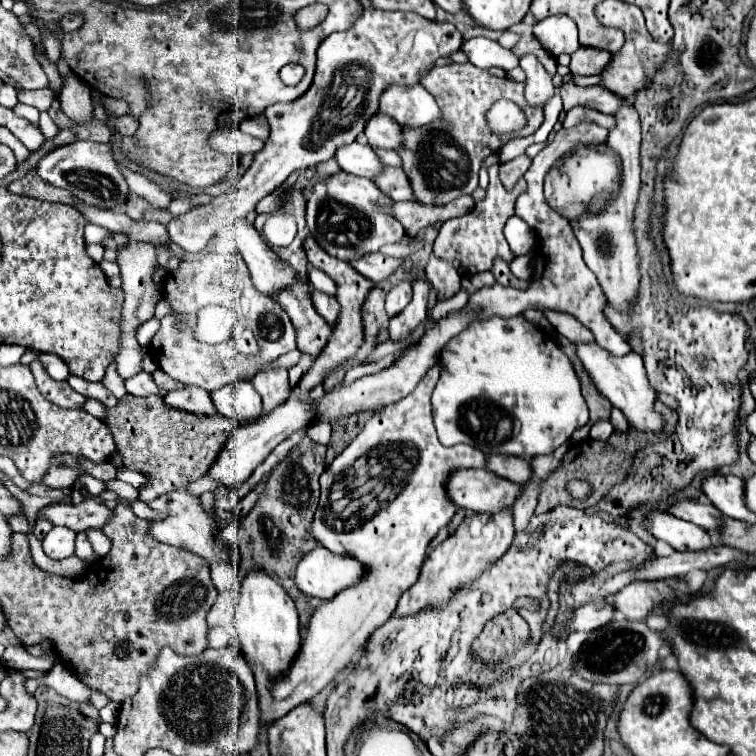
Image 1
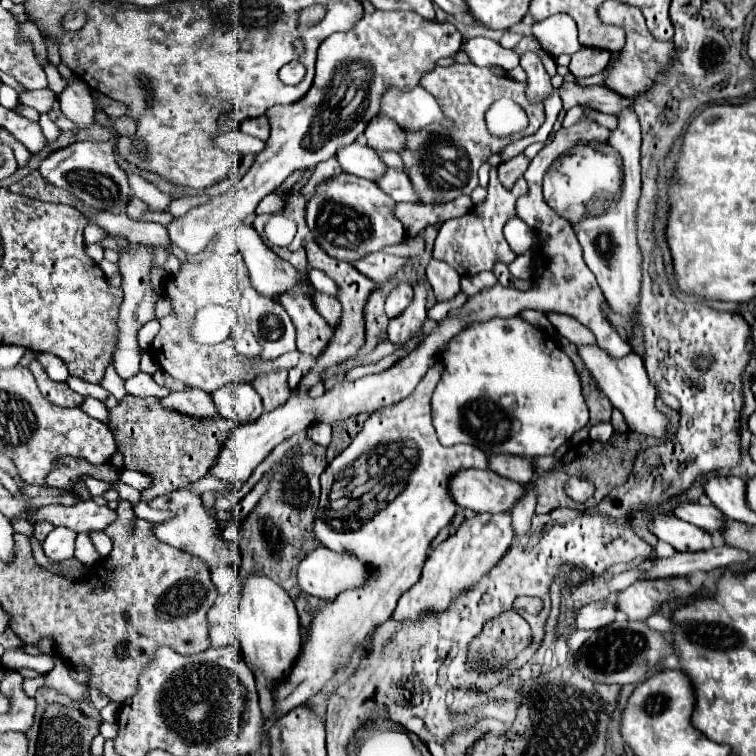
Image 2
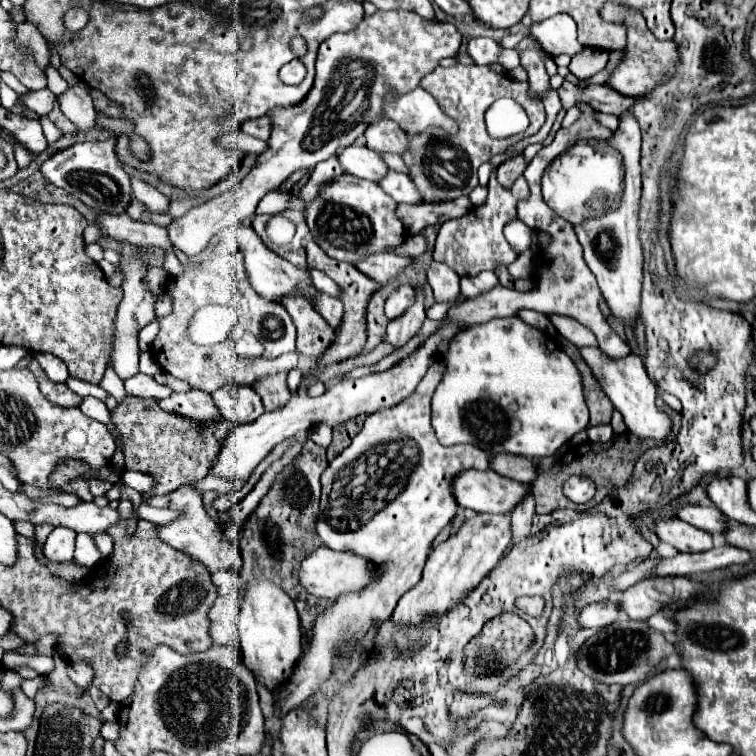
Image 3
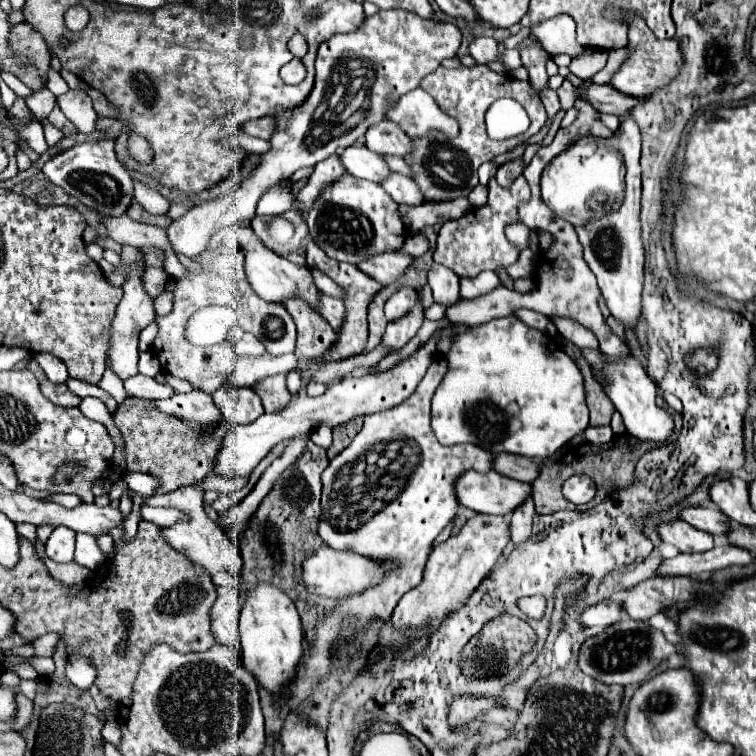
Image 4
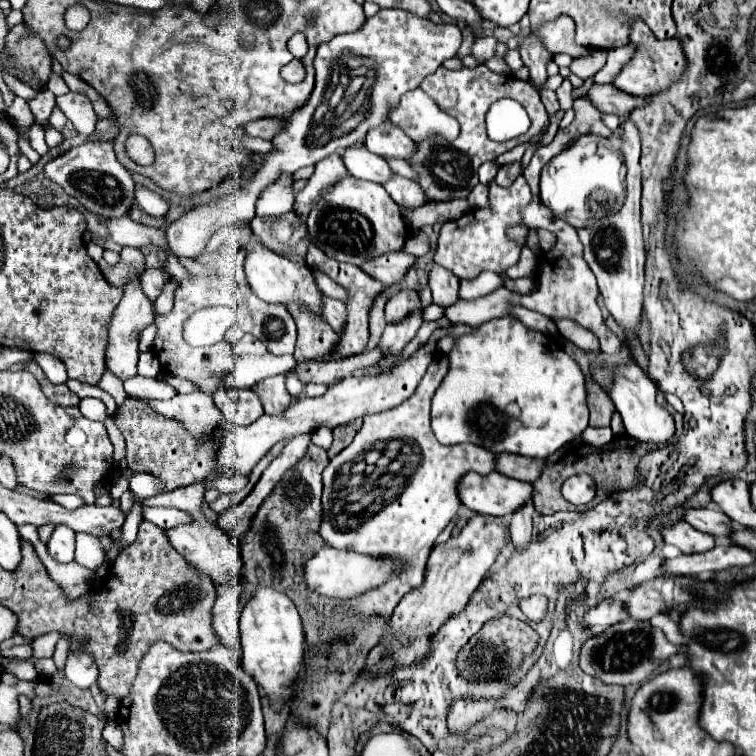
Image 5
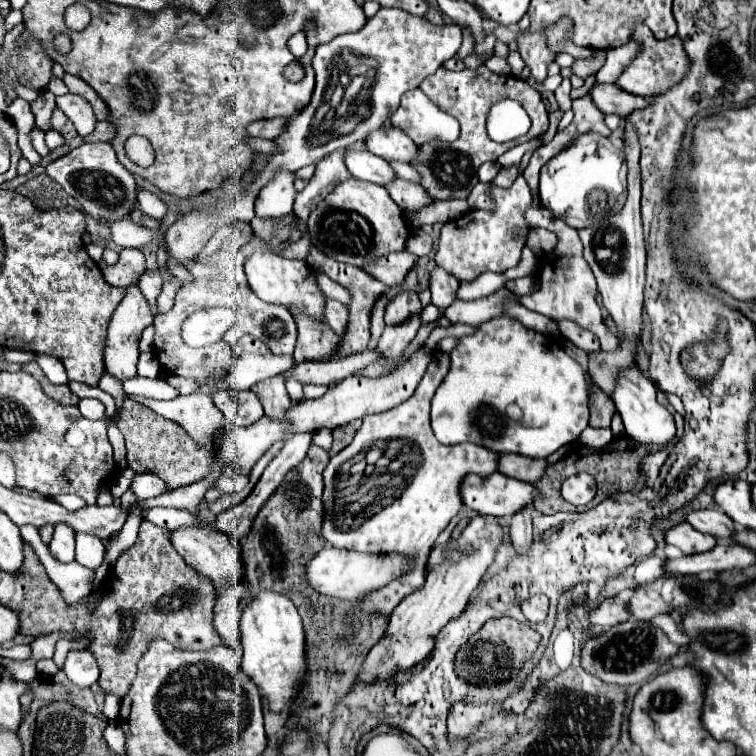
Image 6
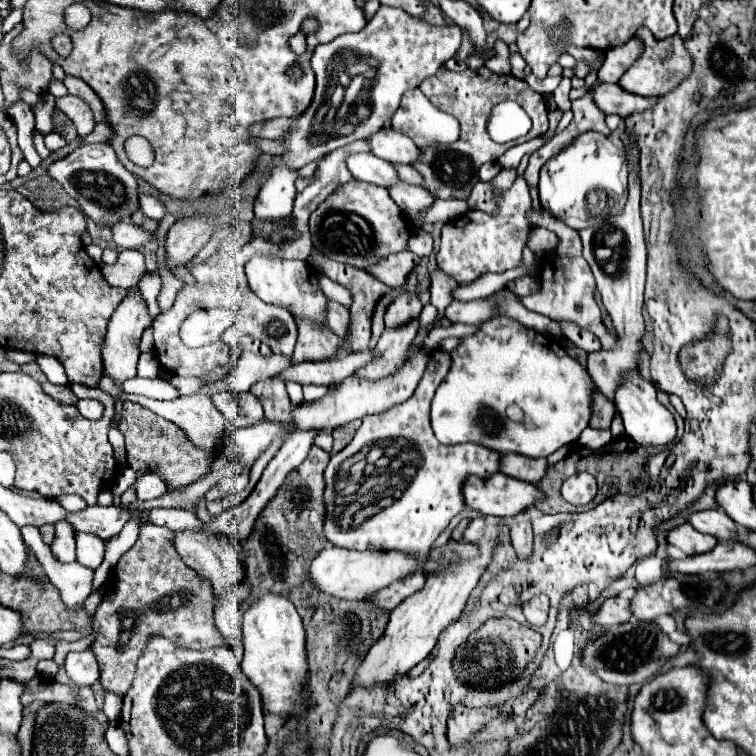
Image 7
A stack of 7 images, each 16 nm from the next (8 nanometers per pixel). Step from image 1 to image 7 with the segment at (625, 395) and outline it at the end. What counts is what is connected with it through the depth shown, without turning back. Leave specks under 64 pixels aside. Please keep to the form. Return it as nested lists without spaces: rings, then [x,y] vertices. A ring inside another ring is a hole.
[[[630,374],[624,378],[616,392],[616,408],[624,420],[626,434],[642,446],[668,446],[676,438],[676,422],[668,408],[656,400],[656,386],[646,382],[640,374]]]

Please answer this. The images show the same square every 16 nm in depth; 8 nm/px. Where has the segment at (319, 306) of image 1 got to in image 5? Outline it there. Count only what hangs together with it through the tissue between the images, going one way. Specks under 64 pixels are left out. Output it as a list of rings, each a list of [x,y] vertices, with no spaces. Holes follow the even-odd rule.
[[[324,298],[322,316],[332,326],[332,330],[336,334],[340,334],[340,328],[344,328],[344,316],[346,316],[344,304],[340,300],[334,300],[334,298]]]

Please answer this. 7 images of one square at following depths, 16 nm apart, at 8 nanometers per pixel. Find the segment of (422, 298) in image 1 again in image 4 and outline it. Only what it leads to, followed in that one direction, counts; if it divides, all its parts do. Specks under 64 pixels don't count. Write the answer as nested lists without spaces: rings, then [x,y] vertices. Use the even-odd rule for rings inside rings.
[[[418,304],[404,318],[390,322],[386,326],[386,332],[384,332],[380,344],[390,348],[390,352],[400,352],[416,336],[422,322],[424,322],[424,308],[422,308],[422,304]]]

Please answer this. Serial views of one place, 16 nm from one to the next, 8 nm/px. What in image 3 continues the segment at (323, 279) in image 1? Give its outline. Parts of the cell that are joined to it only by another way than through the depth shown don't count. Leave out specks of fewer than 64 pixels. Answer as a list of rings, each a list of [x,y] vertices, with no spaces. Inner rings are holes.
[[[310,270],[310,274],[312,274],[312,282],[314,282],[314,286],[318,288],[318,292],[340,298],[340,286],[336,286],[324,272],[320,272],[320,270]]]

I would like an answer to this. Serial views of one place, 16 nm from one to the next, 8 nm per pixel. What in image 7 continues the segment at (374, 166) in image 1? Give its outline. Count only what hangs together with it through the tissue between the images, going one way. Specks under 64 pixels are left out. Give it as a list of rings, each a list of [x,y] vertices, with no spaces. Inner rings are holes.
[[[352,154],[348,158],[348,168],[356,180],[370,182],[384,188],[390,188],[400,180],[394,166],[388,164],[386,160],[380,160],[374,154]]]

